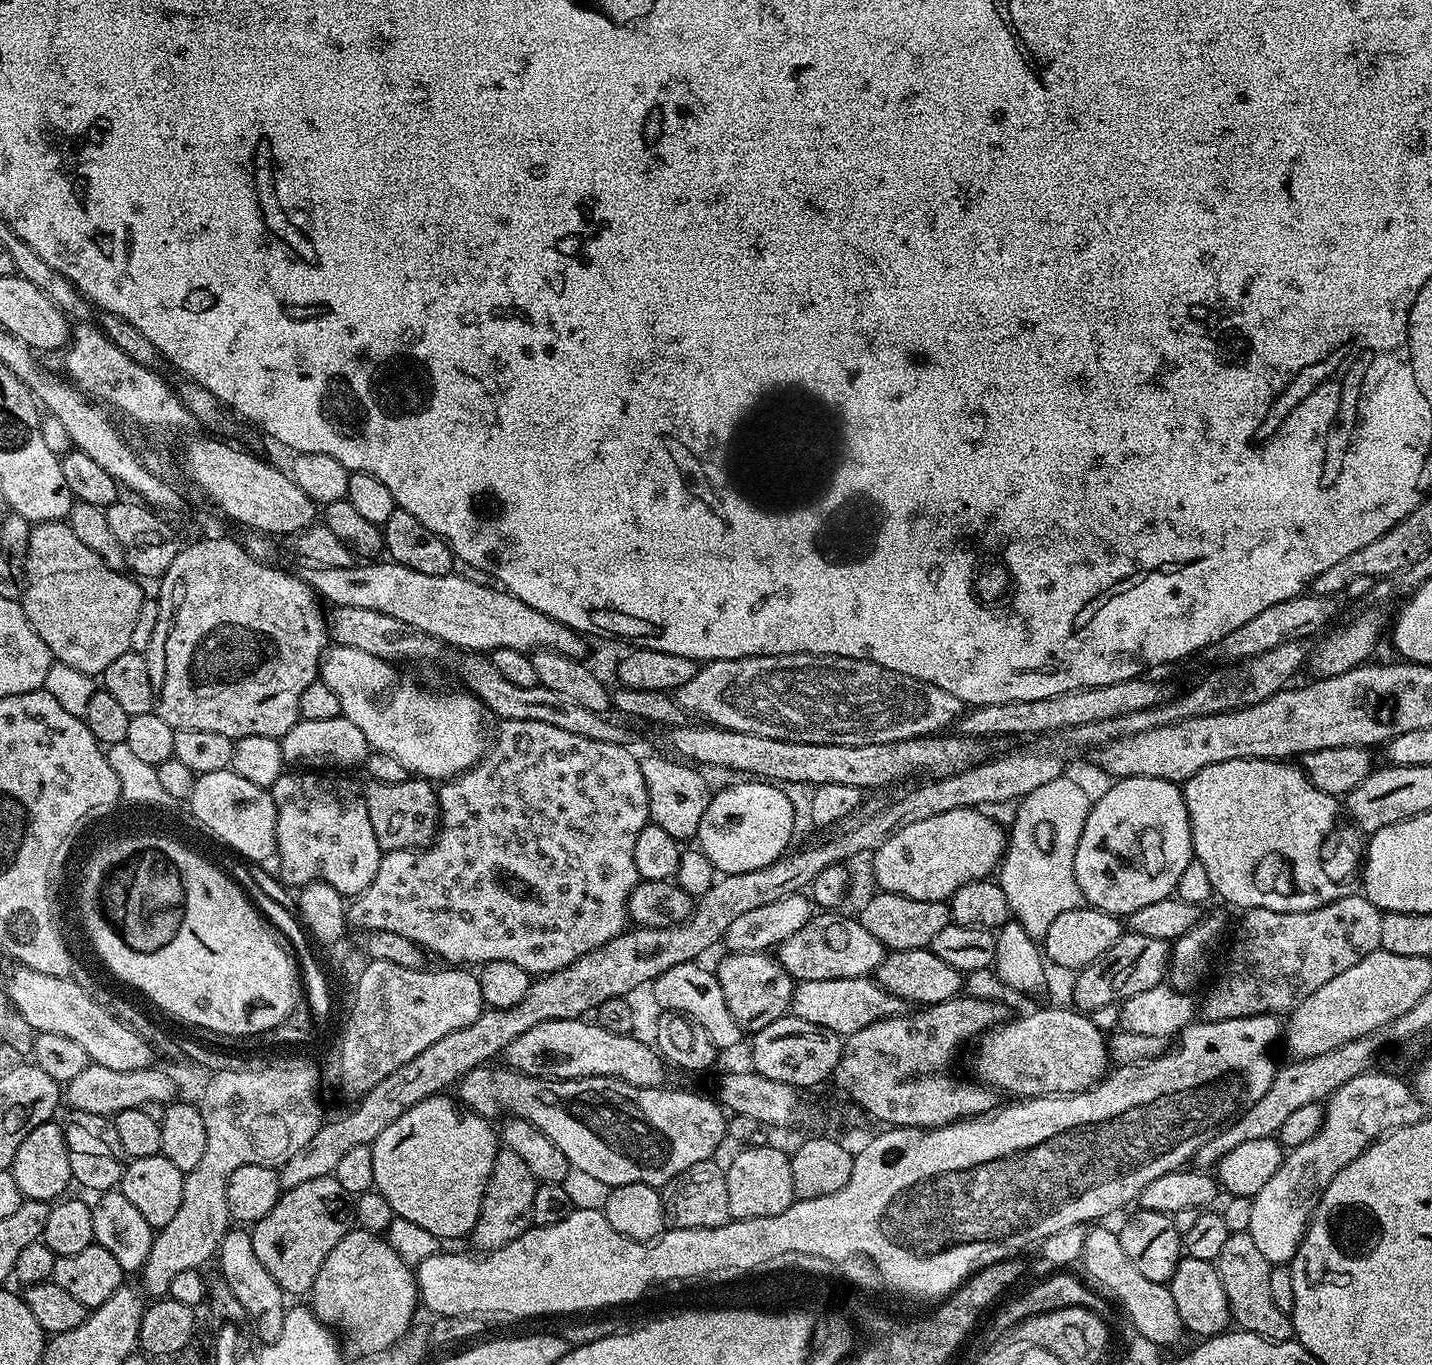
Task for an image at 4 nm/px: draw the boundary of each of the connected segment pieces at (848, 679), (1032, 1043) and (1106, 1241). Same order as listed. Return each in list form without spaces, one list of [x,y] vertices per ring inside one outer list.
[[[805,652],[786,654],[785,656],[751,656],[737,660],[710,660],[697,671],[694,678],[690,678],[690,682],[675,689],[674,695],[685,713],[697,712],[704,719],[701,721],[718,728],[725,728],[731,732],[758,734],[762,738],[778,738],[786,742],[810,742],[811,744],[833,744],[834,746],[870,746],[882,742],[913,740],[919,736],[938,734],[949,729],[946,727],[950,724],[955,725],[966,711],[966,705],[958,698],[954,698],[954,694],[942,690],[942,686],[934,686],[930,682],[918,682],[918,678],[910,678],[906,674],[886,670],[886,666],[878,666],[869,660],[855,660],[841,656],[811,656]]]
[[[1040,1006],[1034,1014],[1016,1016],[997,1027],[989,1028],[975,1045],[975,1079],[997,1093],[1009,1092],[1012,1098],[1071,1096],[1074,1092],[1085,1092],[1087,1088],[1099,1084],[1110,1071],[1105,1033],[1094,1026],[1092,1019],[1085,1013],[1068,1008]]]
[[[1104,1226],[1088,1228],[1088,1237],[1082,1257],[1085,1270],[1097,1280],[1095,1283],[1109,1297],[1116,1296],[1115,1303],[1117,1305],[1120,1303],[1124,1307],[1125,1314],[1132,1319],[1132,1324],[1136,1327],[1135,1335],[1150,1338],[1150,1342],[1161,1346],[1174,1343],[1179,1336],[1183,1337],[1185,1335],[1184,1323],[1182,1318],[1178,1318],[1178,1306],[1174,1306],[1174,1294],[1170,1294],[1168,1285],[1150,1282],[1150,1278],[1145,1278],[1134,1267],[1134,1262],[1126,1258],[1119,1235],[1113,1229],[1111,1232],[1108,1228],[1100,1227]]]

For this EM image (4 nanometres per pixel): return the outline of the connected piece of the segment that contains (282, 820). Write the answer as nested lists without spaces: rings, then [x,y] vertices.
[[[285,770],[271,786],[276,807],[276,856],[280,872],[295,886],[325,880],[345,898],[361,896],[378,874],[380,857],[378,838],[370,826],[370,810],[366,810],[364,788],[356,785],[348,774],[325,774],[320,770]]]

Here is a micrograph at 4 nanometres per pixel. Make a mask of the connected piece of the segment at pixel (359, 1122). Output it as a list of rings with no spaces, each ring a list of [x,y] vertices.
[[[1291,640],[1282,646],[1274,646],[1274,650],[1266,650],[1266,654],[1256,655],[1252,659],[1241,661],[1231,666],[1216,666],[1211,669],[1205,680],[1200,680],[1189,692],[1175,695],[1165,704],[1154,706],[1150,710],[1136,710],[1134,714],[1118,714],[1118,718],[1102,718],[1102,722],[1086,722],[1086,726],[1070,726],[1059,732],[1051,733],[1030,748],[1018,748],[1006,756],[996,756],[993,760],[981,759],[953,776],[937,776],[929,779],[921,788],[914,788],[900,797],[885,812],[862,821],[857,828],[844,832],[834,840],[828,840],[814,848],[806,848],[802,852],[789,851],[775,860],[770,866],[750,870],[742,874],[721,875],[716,883],[706,890],[694,904],[694,911],[687,920],[665,928],[629,927],[620,935],[610,938],[598,950],[590,950],[582,958],[578,958],[570,966],[557,972],[549,972],[547,976],[533,979],[526,990],[526,998],[518,1002],[518,1006],[509,1008],[488,1008],[473,1024],[462,1030],[454,1030],[434,1046],[426,1046],[420,1054],[410,1058],[398,1070],[386,1074],[378,1086],[371,1088],[365,1096],[359,1097],[353,1112],[340,1116],[337,1120],[321,1123],[318,1134],[298,1150],[279,1169],[281,1189],[302,1186],[302,1182],[310,1182],[313,1178],[333,1175],[338,1162],[354,1146],[371,1146],[394,1122],[394,1118],[402,1118],[410,1106],[422,1102],[431,1096],[439,1096],[448,1087],[455,1085],[470,1070],[487,1065],[491,1056],[503,1053],[504,1047],[518,1034],[526,1034],[542,1022],[551,1020],[579,1020],[600,1007],[607,1000],[618,1000],[627,997],[627,992],[635,988],[651,985],[653,980],[670,966],[691,964],[701,959],[703,952],[723,941],[730,922],[736,921],[743,913],[757,909],[758,906],[778,902],[788,895],[803,893],[826,870],[835,864],[849,862],[863,852],[875,853],[898,830],[906,826],[914,826],[914,822],[922,822],[925,818],[934,818],[934,814],[946,814],[946,810],[959,808],[983,809],[984,804],[1008,804],[1023,800],[1030,790],[1038,790],[1038,786],[1046,786],[1046,782],[1054,782],[1054,778],[1065,775],[1069,771],[1068,763],[1077,752],[1099,750],[1103,744],[1114,742],[1118,738],[1130,738],[1134,734],[1142,734],[1142,730],[1154,730],[1158,726],[1170,726],[1174,722],[1182,722],[1186,718],[1198,718],[1206,714],[1222,714],[1238,708],[1248,708],[1258,702],[1265,701],[1274,693],[1281,691],[1300,666],[1307,663],[1310,648],[1303,640]]]

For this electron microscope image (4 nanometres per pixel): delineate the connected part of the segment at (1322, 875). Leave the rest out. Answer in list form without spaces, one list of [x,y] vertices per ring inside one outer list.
[[[1231,760],[1218,762],[1214,766],[1206,766],[1198,770],[1183,785],[1184,805],[1190,818],[1192,831],[1192,850],[1195,859],[1206,866],[1206,874],[1210,877],[1210,886],[1217,897],[1221,896],[1228,904],[1233,904],[1239,910],[1250,908],[1265,908],[1275,912],[1305,912],[1320,908],[1324,904],[1334,902],[1338,898],[1353,895],[1355,886],[1362,876],[1362,839],[1361,833],[1354,827],[1351,819],[1342,811],[1342,804],[1337,797],[1326,794],[1315,788],[1305,776],[1303,769],[1292,762],[1282,760]]]

